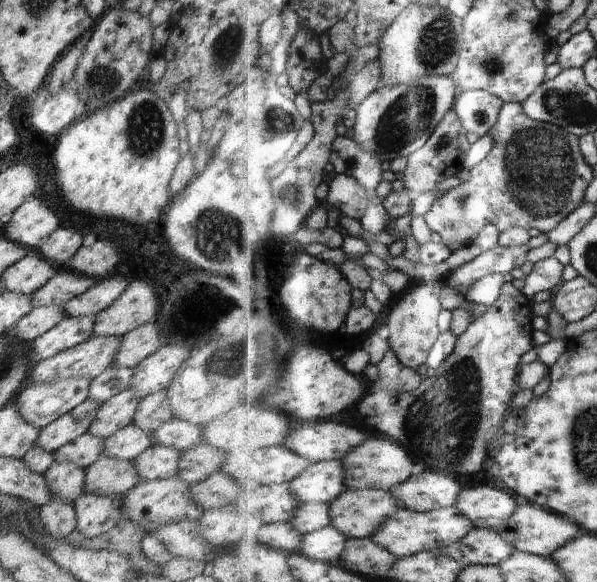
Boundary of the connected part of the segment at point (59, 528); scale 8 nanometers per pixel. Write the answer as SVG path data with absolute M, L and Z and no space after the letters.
M51 498L46 505L38 509L40 523L49 535L65 539L76 529L76 510L71 502Z

